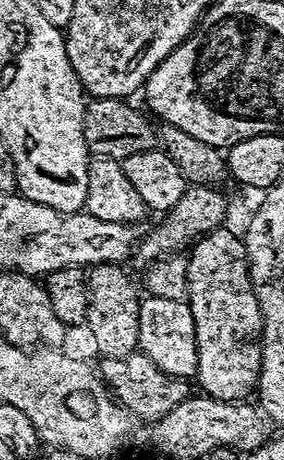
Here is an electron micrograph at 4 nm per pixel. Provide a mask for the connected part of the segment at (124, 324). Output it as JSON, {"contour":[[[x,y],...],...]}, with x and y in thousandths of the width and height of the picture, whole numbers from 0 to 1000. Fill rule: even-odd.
{"contour":[[[433,574],[331,576],[306,587],[310,615],[310,696],[303,715],[324,722],[324,741],[352,765],[356,778],[454,776],[482,765],[489,752],[489,667],[500,652],[496,639],[479,639],[479,620],[451,604],[451,593]]]}

